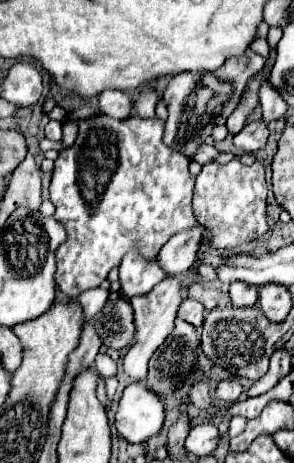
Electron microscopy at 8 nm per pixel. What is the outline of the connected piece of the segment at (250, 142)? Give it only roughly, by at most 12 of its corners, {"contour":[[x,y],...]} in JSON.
{"contour":[[264,121],[246,125],[234,135],[240,151],[252,153],[266,145],[268,127]]}

